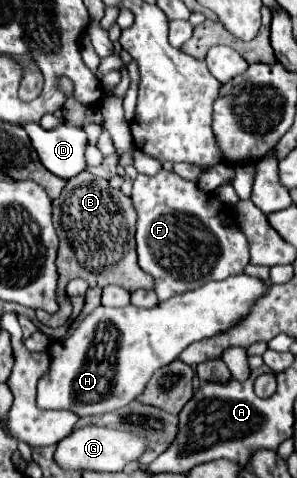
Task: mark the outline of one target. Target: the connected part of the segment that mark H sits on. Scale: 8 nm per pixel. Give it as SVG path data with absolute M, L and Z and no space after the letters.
M242 274L176 294L154 308L138 308L134 304L124 308L98 306L64 338L64 342L56 340L50 344L50 366L38 382L38 408L94 416L130 404L144 390L154 370L174 362L188 344L234 326L250 312L254 300L264 290L266 286L262 280Z

